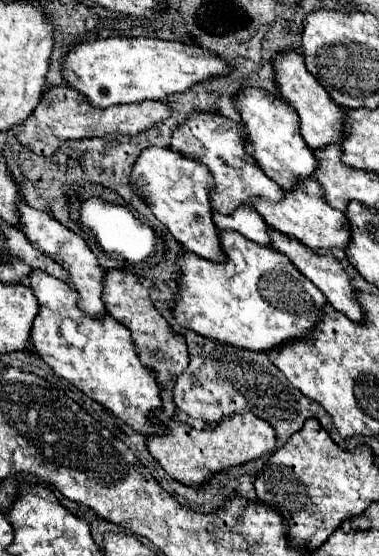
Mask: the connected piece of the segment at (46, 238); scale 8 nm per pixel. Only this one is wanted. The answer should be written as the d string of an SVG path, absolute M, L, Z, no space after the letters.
M25 202L17 204L17 210L19 210L19 226L25 232L25 236L29 238L29 242L37 250L41 250L43 254L51 256L55 262L59 262L69 272L69 282L71 282L73 290L77 290L77 294L79 294L77 306L85 314L89 314L93 318L103 316L105 308L103 308L103 302L101 302L101 288L103 288L103 274L105 274L105 270L97 264L97 258L89 250L89 246L85 244L85 240L79 234L75 234L69 228L65 228L61 222L57 222L47 212L35 210L35 208L27 206Z

